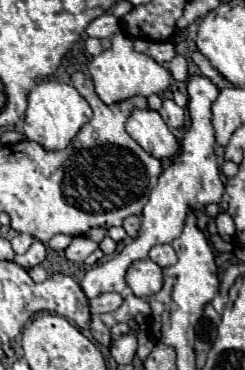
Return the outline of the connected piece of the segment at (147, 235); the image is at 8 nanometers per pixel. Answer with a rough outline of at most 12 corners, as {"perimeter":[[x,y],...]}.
{"perimeter":[[187,79],[189,127],[143,207],[139,237],[85,273],[89,299],[127,287],[187,213],[221,201],[211,105],[219,87]]}

